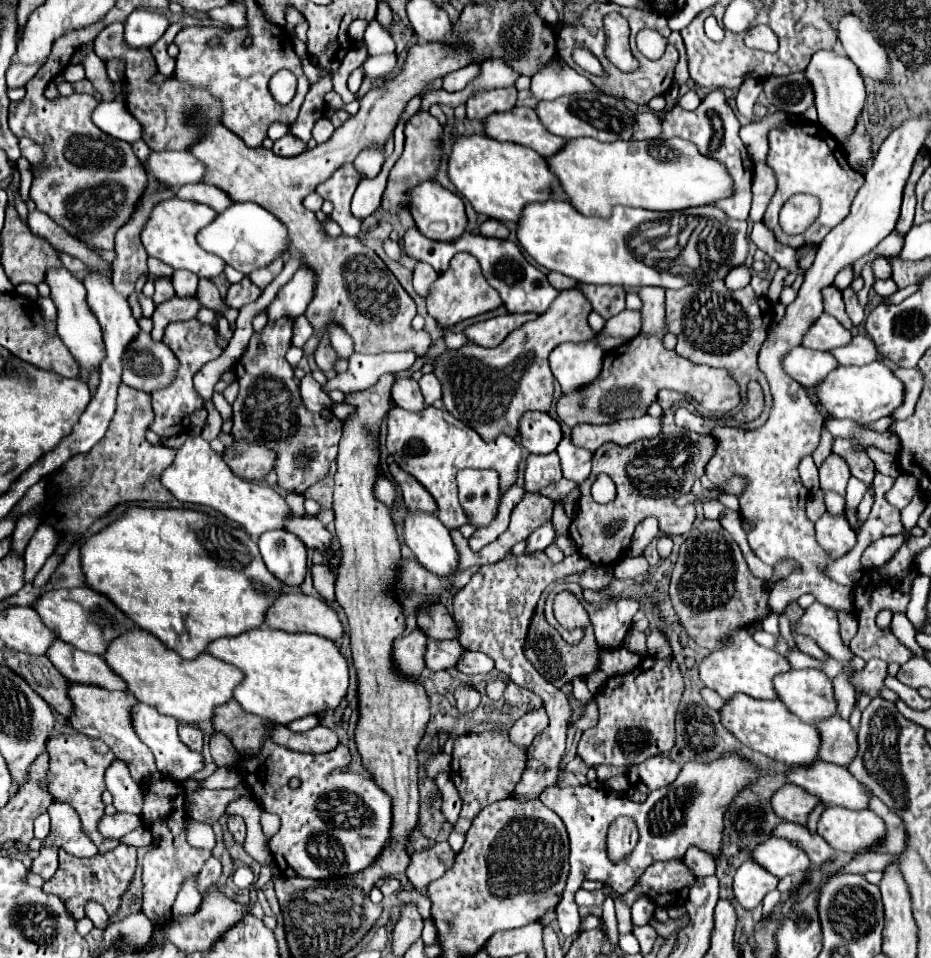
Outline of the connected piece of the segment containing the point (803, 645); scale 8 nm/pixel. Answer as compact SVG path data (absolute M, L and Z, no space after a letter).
M792 632L792 634L794 634L794 640L796 640L796 644L798 644L798 650L800 650L800 652L810 654L810 656L814 656L814 658L818 658L818 660L828 658L828 656L826 656L818 646L816 646L816 642L814 642L812 638L800 636L800 634L796 634L796 632Z

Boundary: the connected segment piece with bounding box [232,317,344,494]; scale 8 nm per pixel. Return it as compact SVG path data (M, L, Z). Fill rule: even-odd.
M280 318L268 322L264 330L260 330L260 342L248 342L244 354L236 362L236 374L240 392L232 404L234 410L234 426L232 436L244 438L254 444L262 444L276 452L274 472L278 474L278 486L286 492L304 494L310 486L322 480L328 474L330 462L336 458L338 440L342 436L344 422L338 420L332 410L324 412L308 412L300 400L298 382L294 382L294 370L286 362L284 354L290 348L293 337L294 318ZM258 344L264 344L266 350L258 352ZM300 448L316 448L314 460L308 468L298 470L294 466L294 452Z

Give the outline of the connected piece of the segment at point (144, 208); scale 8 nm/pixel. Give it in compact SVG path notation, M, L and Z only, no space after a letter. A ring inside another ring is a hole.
M170 188L154 192L152 196L144 196L140 200L138 210L132 214L130 222L124 224L116 234L116 260L112 262L114 268L112 284L126 298L132 294L138 276L148 268L146 266L148 254L140 242L140 228L144 228L144 220L148 220L148 212L152 212L152 204L158 204L160 200L168 200L168 196L174 196Z

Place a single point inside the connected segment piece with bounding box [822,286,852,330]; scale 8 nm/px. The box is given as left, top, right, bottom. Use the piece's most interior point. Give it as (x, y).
(833, 304)

